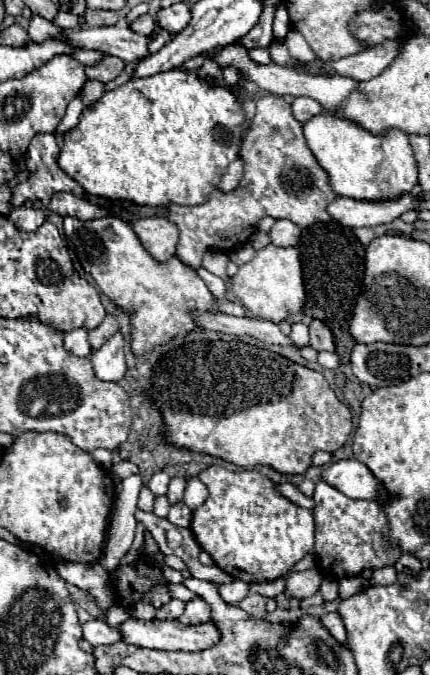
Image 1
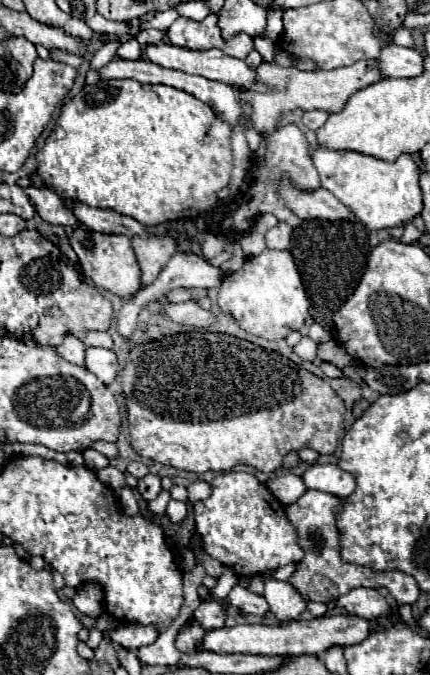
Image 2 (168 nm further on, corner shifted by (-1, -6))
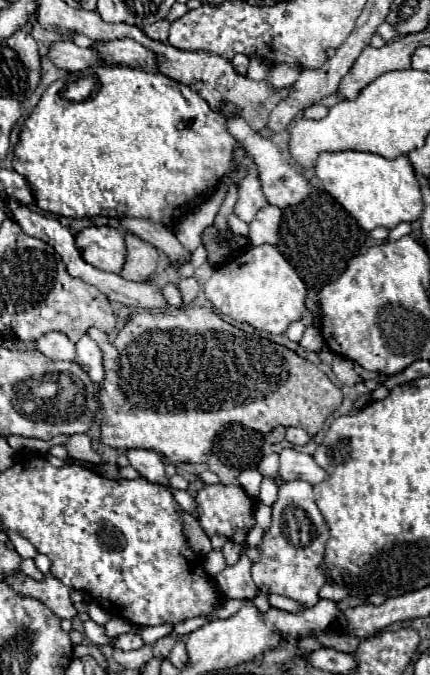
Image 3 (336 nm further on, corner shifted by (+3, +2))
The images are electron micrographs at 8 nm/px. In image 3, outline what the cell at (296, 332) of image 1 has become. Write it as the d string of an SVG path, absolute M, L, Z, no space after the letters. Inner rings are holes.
M307 327L299 345L305 349L305 351L321 351L325 347L325 339L321 335L321 331L317 327Z

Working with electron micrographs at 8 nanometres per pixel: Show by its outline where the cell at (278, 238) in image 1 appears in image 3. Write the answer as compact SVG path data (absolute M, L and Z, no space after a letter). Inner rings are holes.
M267 205L259 209L257 217L249 225L249 241L253 245L271 243L275 245L279 239L279 225L281 225L281 209Z

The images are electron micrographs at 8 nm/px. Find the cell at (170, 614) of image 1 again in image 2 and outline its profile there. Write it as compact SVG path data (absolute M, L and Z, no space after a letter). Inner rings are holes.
M121 623L115 631L111 631L111 641L117 641L126 649L135 650L143 645L149 645L157 639L157 627L143 627L136 623Z

